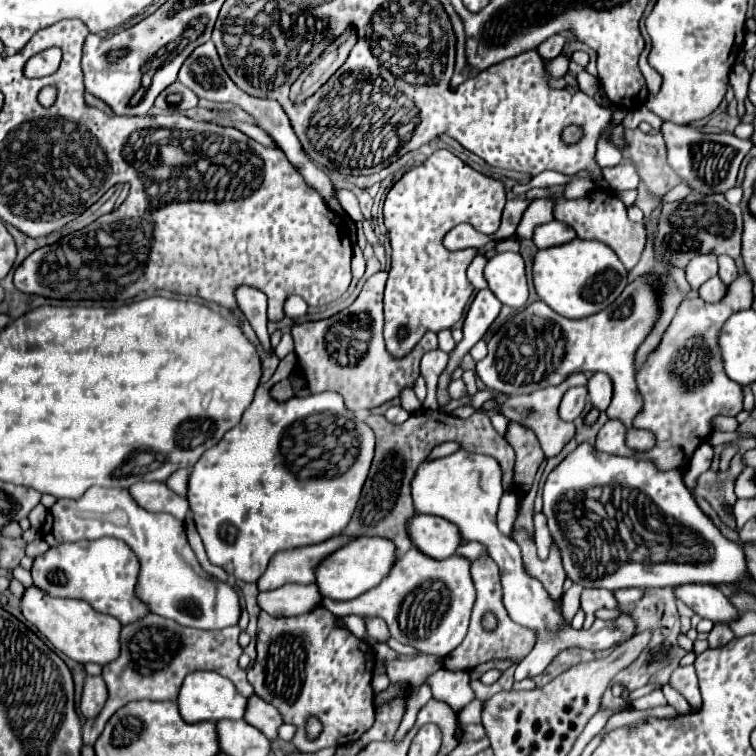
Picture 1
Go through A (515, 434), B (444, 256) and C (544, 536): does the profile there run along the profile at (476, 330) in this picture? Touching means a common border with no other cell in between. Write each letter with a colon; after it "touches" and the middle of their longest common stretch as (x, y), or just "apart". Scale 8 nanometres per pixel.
A: apart
B: touches (468, 304)
C: apart

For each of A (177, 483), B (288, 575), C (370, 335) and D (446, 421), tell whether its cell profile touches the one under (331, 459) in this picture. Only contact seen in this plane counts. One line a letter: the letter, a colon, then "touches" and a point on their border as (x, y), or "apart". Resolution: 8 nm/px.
A: touches (186, 481)
B: touches (295, 548)
C: touches (340, 396)
D: touches (368, 471)

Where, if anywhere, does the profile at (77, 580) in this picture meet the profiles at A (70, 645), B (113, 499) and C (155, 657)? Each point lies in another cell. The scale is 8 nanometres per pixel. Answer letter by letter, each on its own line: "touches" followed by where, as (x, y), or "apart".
A: touches (79, 599)
B: touches (128, 548)
C: touches (135, 620)

